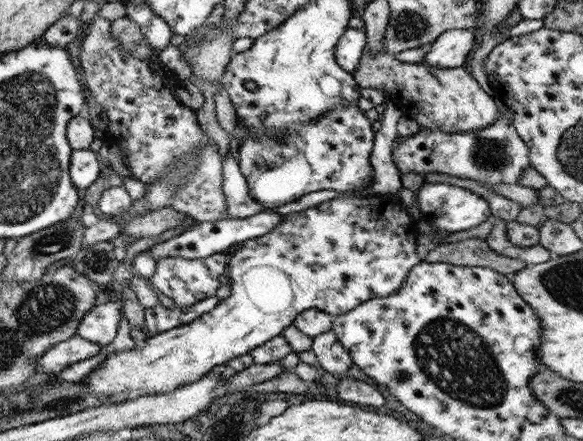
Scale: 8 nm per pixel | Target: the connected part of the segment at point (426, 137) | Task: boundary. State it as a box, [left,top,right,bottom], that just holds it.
[391,112,530,186]

